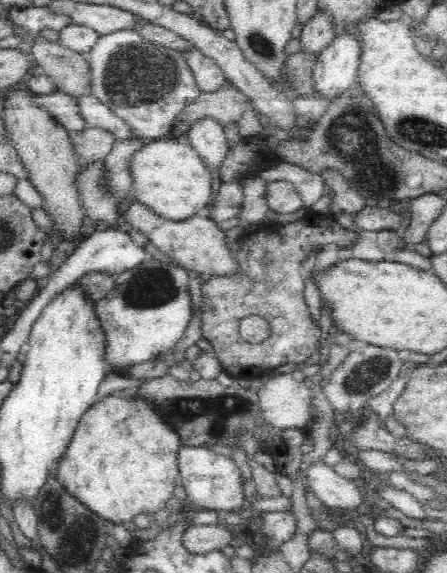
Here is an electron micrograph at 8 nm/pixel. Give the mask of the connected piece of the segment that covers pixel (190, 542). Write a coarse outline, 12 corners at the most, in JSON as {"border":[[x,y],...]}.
{"border":[[217,524],[190,525],[182,544],[194,555],[230,545]]}

